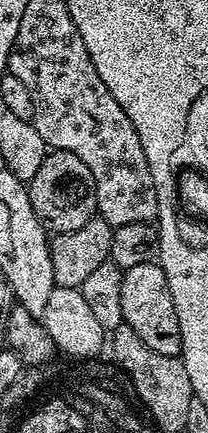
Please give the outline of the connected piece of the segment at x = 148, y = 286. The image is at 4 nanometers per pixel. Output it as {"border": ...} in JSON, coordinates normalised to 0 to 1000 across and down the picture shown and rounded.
{"border":[[[755,605],[635,612],[635,621],[596,628],[577,658],[577,714],[587,744],[611,746],[635,769],[654,769],[654,778],[712,797],[712,806],[750,806],[750,815],[793,820],[870,822],[865,741],[808,677],[808,640],[788,640],[788,621]]]}

